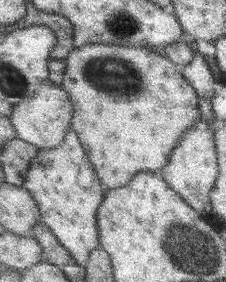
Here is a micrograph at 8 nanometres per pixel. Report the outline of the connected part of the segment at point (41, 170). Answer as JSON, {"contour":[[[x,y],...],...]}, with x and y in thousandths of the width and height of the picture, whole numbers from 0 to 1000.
{"contour":[[[310,457],[296,500],[252,525],[177,528],[142,574],[124,645],[106,652],[177,716],[186,787],[248,823],[270,858],[323,897],[354,940],[385,943],[407,894],[451,879],[442,738],[465,716],[465,667],[403,582],[350,472]]]}

